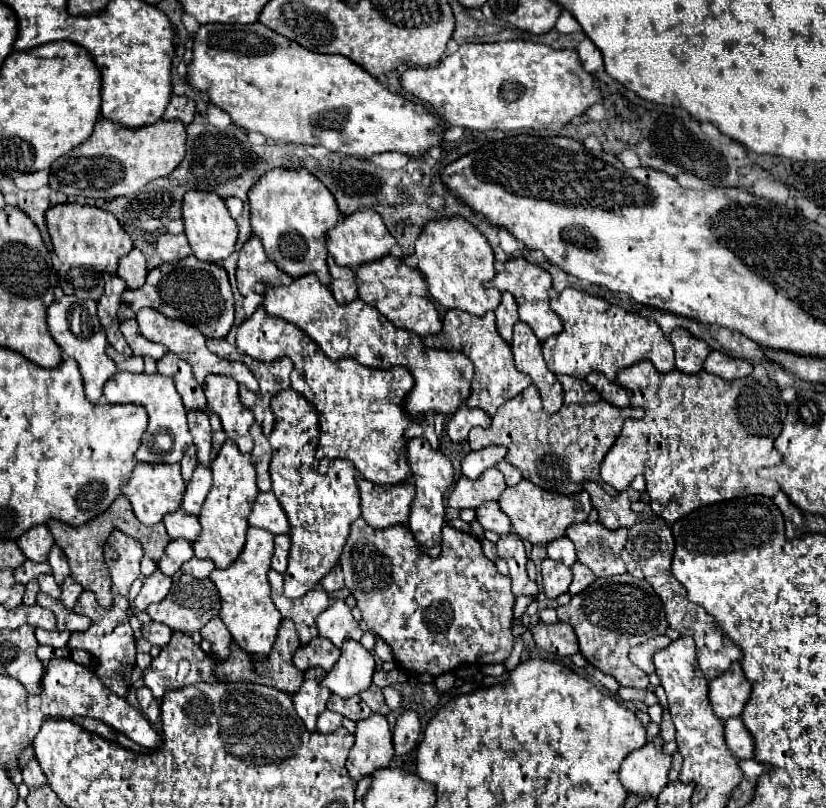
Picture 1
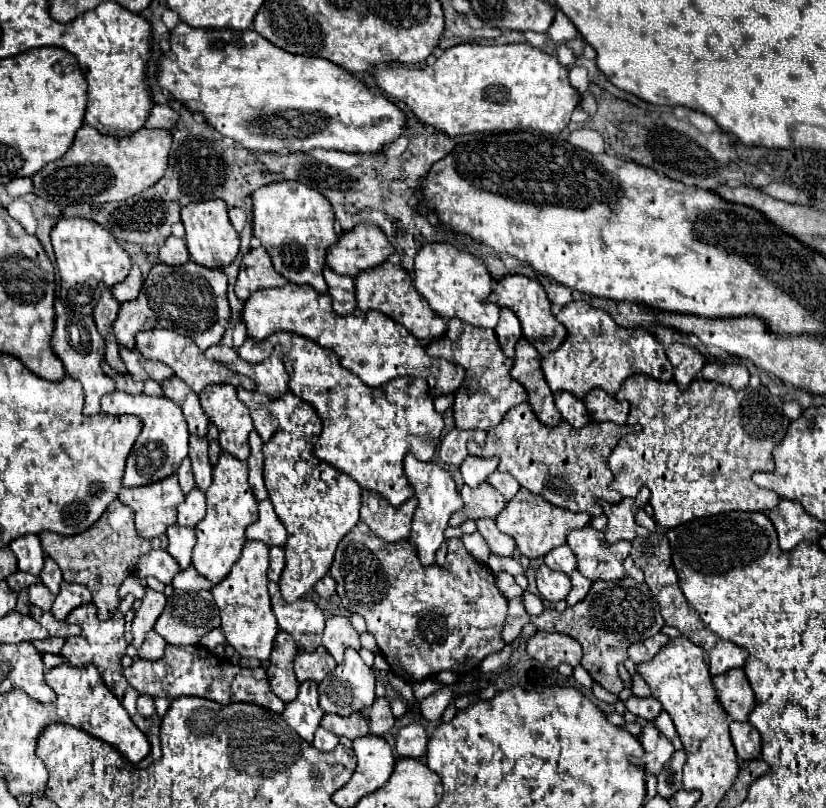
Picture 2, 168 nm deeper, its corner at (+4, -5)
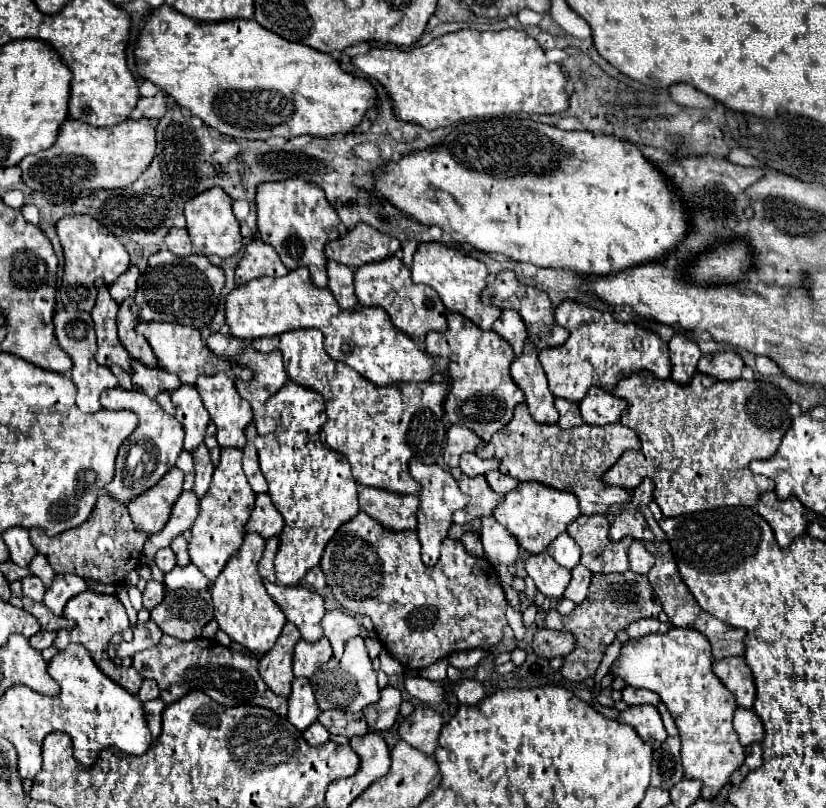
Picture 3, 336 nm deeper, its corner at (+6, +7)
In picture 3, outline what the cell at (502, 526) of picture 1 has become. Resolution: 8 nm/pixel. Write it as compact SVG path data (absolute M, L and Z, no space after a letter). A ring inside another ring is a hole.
M492 516L488 520L482 520L480 540L492 564L514 564L520 554L516 538L504 526L500 526Z

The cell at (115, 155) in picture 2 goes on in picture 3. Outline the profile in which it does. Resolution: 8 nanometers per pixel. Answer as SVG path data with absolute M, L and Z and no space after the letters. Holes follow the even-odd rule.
M68 118L58 132L58 140L52 148L38 154L26 156L18 166L22 170L22 182L40 192L58 194L58 192L80 192L80 190L98 190L98 188L124 188L140 178L148 168L156 152L156 130L148 120L126 120L108 128L94 128L80 120Z

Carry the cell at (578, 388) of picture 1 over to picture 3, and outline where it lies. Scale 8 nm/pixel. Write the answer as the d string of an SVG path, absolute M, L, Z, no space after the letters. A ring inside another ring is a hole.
M556 398L556 410L560 412L560 420L558 420L558 426L562 430L568 430L568 428L574 428L574 426L580 426L584 424L582 416L580 416L580 410L578 410L578 404L572 404L568 400L558 400Z

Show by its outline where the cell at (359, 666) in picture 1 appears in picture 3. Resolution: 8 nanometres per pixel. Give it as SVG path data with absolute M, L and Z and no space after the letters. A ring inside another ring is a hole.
M356 636L348 640L342 660L330 660L312 676L312 688L320 710L344 710L344 712L362 712L366 706L380 700L380 688L376 684L376 672L368 658L364 638Z

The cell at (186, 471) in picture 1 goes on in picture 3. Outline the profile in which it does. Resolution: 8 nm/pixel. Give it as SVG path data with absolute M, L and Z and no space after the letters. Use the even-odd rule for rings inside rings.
M182 452L176 466L184 472L184 490L192 490L194 486L194 462L190 452Z

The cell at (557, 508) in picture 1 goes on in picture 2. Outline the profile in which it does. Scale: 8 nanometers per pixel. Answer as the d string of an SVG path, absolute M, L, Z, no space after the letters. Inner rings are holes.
M524 488L518 490L518 494L506 504L506 508L496 518L498 528L516 540L518 550L526 558L540 558L546 552L550 552L552 548L562 546L566 542L566 536L570 530L584 528L588 522L590 522L588 512L570 512L570 510L558 508L558 506L550 504L548 500L544 500L542 496L532 494L530 490L524 490Z

